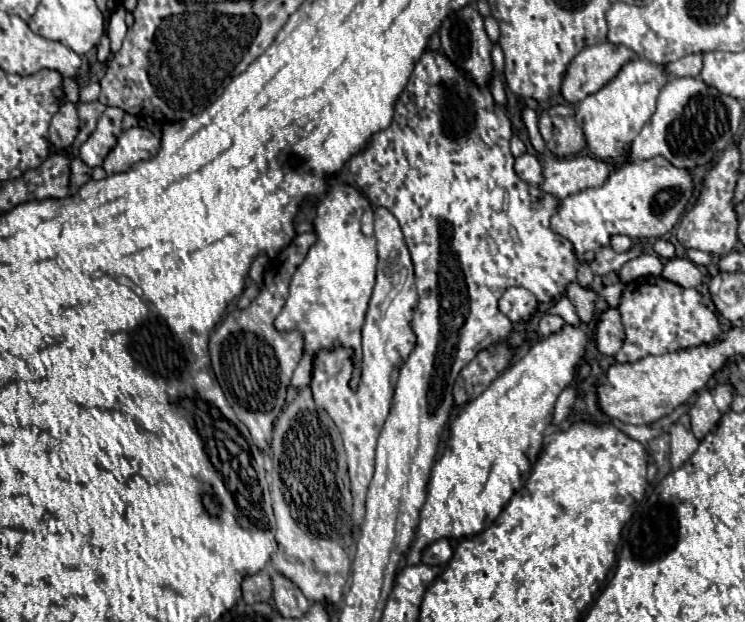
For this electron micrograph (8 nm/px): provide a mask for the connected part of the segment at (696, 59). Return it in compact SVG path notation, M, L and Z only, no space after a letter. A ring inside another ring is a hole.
M697 52L697 54L689 54L689 56L683 56L681 60L677 60L677 62L671 62L669 66L665 66L667 68L667 74L669 76L699 76L699 72L701 72L701 52Z

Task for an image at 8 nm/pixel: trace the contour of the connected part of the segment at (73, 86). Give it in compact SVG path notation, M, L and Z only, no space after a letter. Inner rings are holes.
M65 78L63 80L63 91L65 98L72 102L77 103L79 101L79 86L76 81L72 78Z

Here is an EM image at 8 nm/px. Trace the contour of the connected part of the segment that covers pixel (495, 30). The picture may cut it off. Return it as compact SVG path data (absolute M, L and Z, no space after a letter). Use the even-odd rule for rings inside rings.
M488 16L484 19L485 30L492 43L497 43L500 37L500 29L498 22L492 17Z

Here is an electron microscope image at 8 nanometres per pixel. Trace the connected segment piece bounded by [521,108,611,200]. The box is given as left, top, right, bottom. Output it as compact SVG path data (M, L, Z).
M523 108L521 114L523 114L523 122L525 122L525 126L527 126L527 132L529 132L529 140L531 140L533 148L535 148L535 150L541 154L541 158L543 158L543 184L539 186L543 192L555 196L557 200L563 200L563 198L567 198L567 196L571 196L571 194L577 194L577 192L585 190L585 188L601 186L601 184L607 180L607 176L609 176L611 170L609 170L609 164L603 162L603 160L597 160L597 158L591 158L591 156L577 156L577 158L559 160L559 158L555 158L553 154L549 154L549 150L547 150L547 146L545 146L541 134L539 134L539 130L537 130L537 112Z

